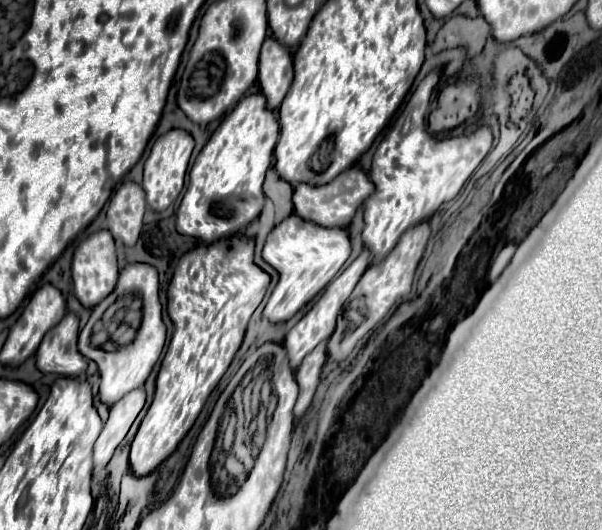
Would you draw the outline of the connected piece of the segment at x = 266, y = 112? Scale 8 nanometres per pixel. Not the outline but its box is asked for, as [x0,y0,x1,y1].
[177,93,279,243]

